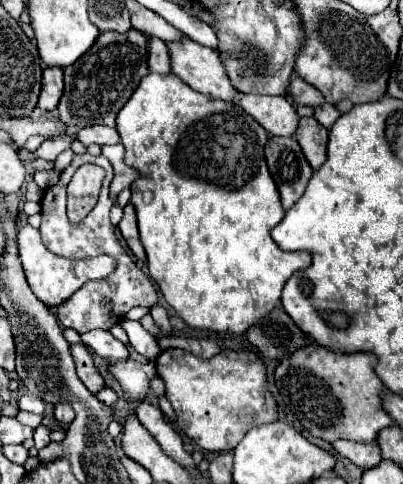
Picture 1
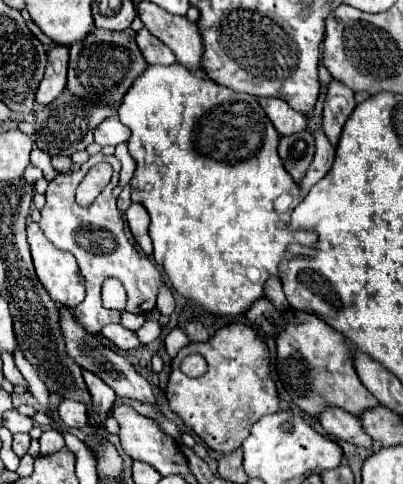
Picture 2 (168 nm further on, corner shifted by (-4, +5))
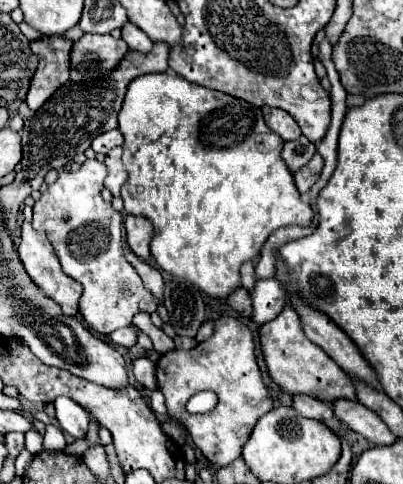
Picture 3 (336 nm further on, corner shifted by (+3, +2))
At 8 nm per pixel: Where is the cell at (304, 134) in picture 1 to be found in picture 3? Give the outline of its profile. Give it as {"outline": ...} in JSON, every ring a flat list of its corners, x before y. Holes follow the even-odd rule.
{"outline":[[316,153,316,155,310,159,308,165,304,165,302,169,298,169,298,171,294,173,294,181,296,181,296,187,298,187,300,193,308,193,308,191,310,191,310,187,318,181,322,167,324,167,324,161,322,161,322,157]]}

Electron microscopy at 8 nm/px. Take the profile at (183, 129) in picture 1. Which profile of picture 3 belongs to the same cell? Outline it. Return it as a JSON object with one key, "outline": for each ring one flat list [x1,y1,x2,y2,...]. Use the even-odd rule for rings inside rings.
{"outline":[[150,73,150,75,142,75,142,77,136,77,130,85,128,85,128,93,124,97,124,105,122,105,122,111,118,115,118,123,120,123,120,133,124,135,124,155,122,155,122,161,124,161,124,167,128,171,128,181,122,189,122,199,124,199,124,209,128,215,142,215,146,219,152,221,154,225,154,237,152,237,152,243,150,243,150,251,156,259,156,263,160,265,160,269,164,269,166,273,174,275,174,277,180,277,184,281,190,281,192,285,196,285,198,289,202,289,206,295,210,297,218,297,218,299,224,299,230,291,242,287,240,285,240,265,246,263,246,261,252,261,260,255,260,249,264,245,264,241,278,229,278,227,286,227,286,225,310,225,312,217,314,217,314,211,308,203,302,201,302,195,300,191,296,189,294,185,294,177,292,177,292,171,288,169,288,165,284,163,280,151,282,151,282,145,284,141,268,129,268,125,264,123,264,117,262,117,262,111,242,99,236,99,236,97,230,97,226,93,220,93,220,91,212,91,208,87,202,87,202,85,196,85,196,83,190,83,186,81,184,77,176,75,176,73]]}

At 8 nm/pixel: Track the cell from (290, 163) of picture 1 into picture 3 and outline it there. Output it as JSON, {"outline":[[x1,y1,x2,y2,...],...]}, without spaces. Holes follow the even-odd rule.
{"outline":[[306,137,288,141,284,143,284,149,282,149,282,157,292,171,298,171,300,167,304,167,312,159,314,153,316,153,316,145,310,143]]}

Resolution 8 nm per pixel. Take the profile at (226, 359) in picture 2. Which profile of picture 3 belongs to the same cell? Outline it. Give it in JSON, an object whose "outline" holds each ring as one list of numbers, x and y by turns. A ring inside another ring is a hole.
{"outline":[[220,317,216,321,214,335,208,341,198,343,190,351,174,349,162,355,156,361,156,379,158,389,166,399,168,411,180,419,202,451,202,455,218,465,230,465,234,459,242,455,242,447,248,441,256,421,272,409,270,393,262,381,256,357,254,357,254,341,250,329,232,317],[198,391,214,391,218,395,216,413,190,415,186,413,188,399]]}

